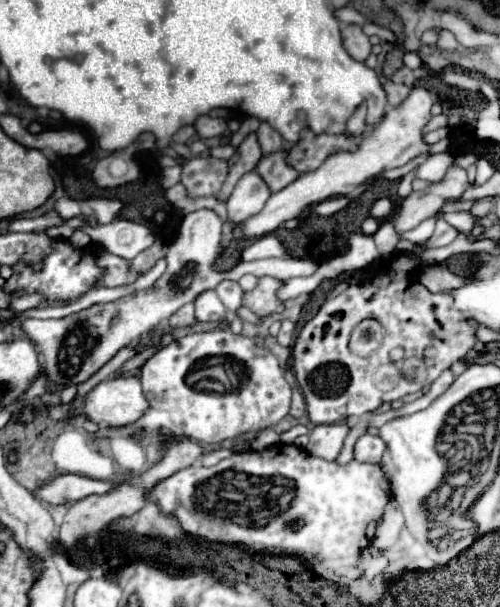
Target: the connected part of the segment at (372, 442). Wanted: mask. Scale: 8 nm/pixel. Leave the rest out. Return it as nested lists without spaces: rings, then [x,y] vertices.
[[[361,435],[355,445],[355,459],[363,463],[381,463],[385,451],[385,443],[379,435]]]

